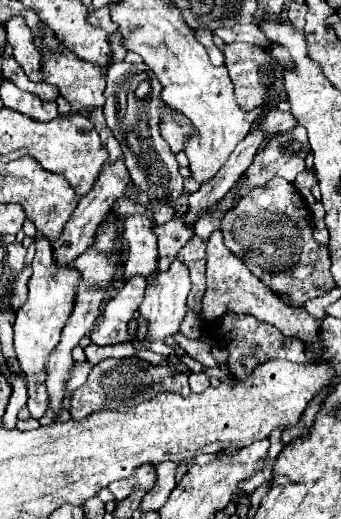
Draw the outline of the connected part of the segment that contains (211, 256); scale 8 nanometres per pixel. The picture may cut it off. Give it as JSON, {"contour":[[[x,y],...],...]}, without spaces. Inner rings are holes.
{"contour":[[[216,230],[210,240],[208,240],[208,264],[206,264],[206,278],[208,278],[208,288],[202,298],[202,316],[206,324],[212,324],[226,312],[244,312],[252,314],[254,318],[268,322],[276,326],[284,336],[288,338],[300,338],[304,344],[312,348],[314,354],[322,354],[322,344],[320,344],[320,320],[312,318],[304,308],[292,308],[286,306],[276,292],[272,292],[266,284],[262,284],[246,266],[244,262],[234,256],[226,246],[222,232]]]}

